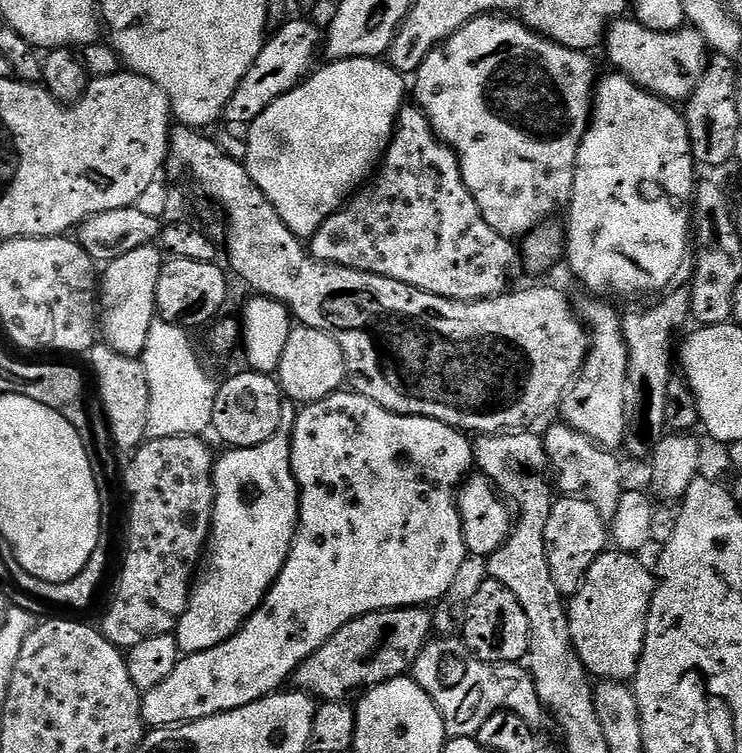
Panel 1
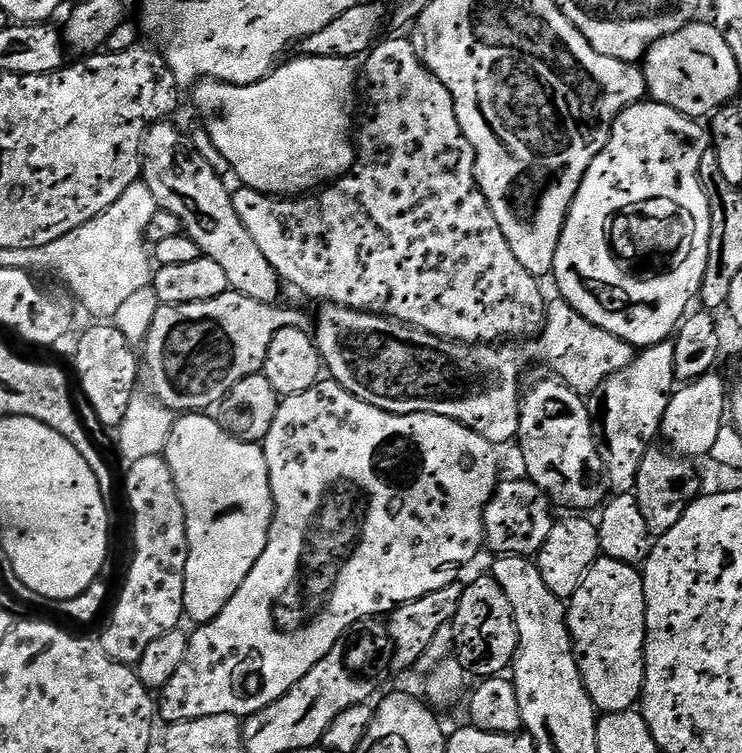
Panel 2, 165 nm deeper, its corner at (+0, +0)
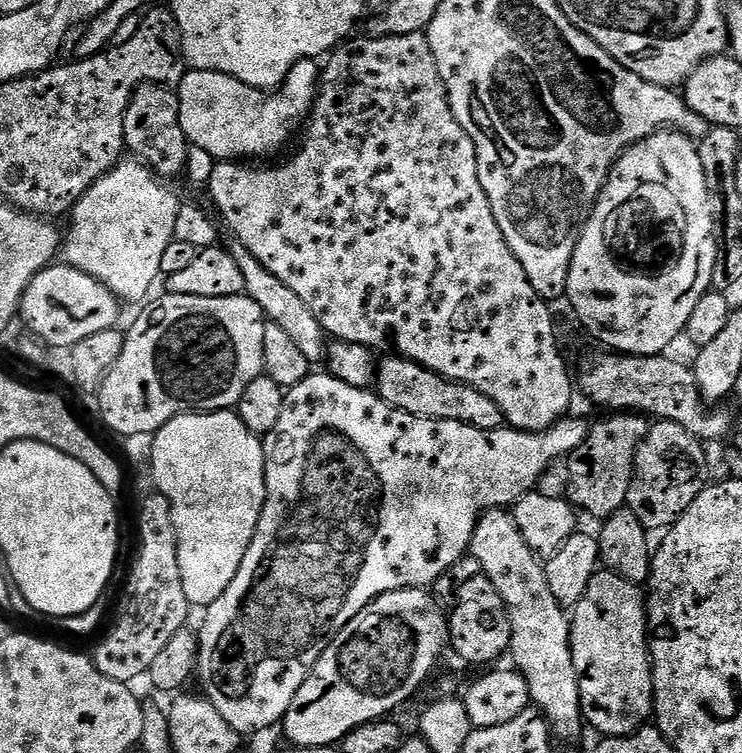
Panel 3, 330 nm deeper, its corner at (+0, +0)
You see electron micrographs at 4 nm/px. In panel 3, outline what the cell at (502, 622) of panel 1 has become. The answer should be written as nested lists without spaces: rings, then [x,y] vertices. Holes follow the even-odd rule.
[[[482,574],[478,578],[470,578],[470,582],[466,582],[466,586],[456,592],[452,606],[448,620],[450,648],[466,663],[491,665],[496,662],[491,660],[498,659],[503,652],[505,655],[511,649],[512,627],[508,607],[502,602],[502,594],[494,590],[494,582],[490,582],[488,576]]]

